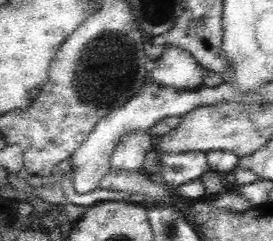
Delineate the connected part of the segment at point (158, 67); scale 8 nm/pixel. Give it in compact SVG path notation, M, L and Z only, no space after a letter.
M166 43L162 54L155 59L149 81L179 91L194 90L203 85L202 65L188 51Z

